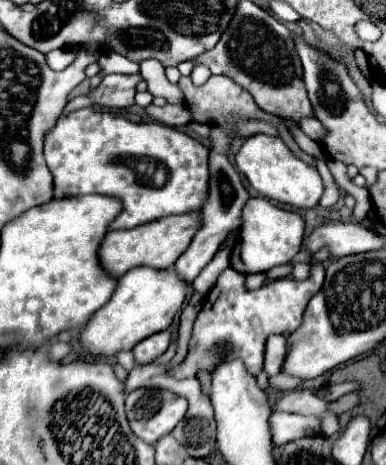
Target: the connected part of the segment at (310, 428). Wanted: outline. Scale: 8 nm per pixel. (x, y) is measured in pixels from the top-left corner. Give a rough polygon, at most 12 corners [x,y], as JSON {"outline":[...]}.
{"outline":[[273,412],[273,444],[319,434],[311,416]]}

